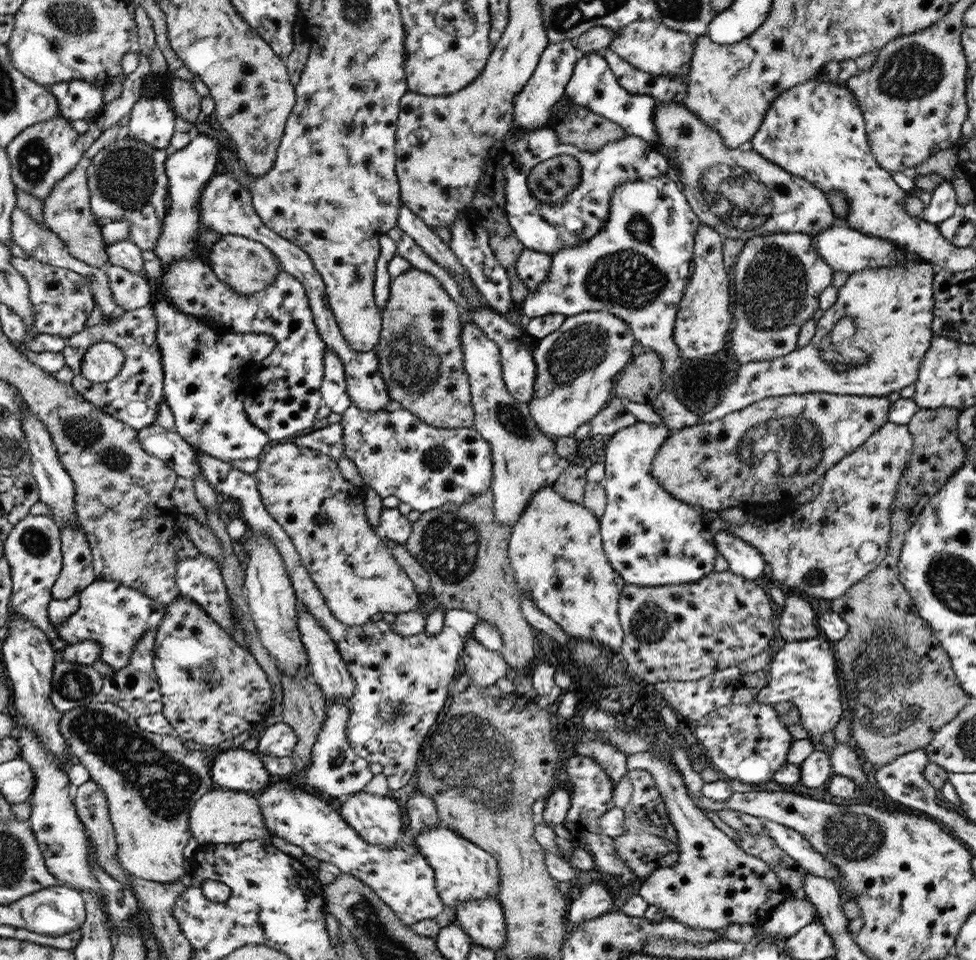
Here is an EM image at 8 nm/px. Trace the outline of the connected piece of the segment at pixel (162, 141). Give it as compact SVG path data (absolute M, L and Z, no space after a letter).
M141 98L134 103L128 121L130 139L142 141L156 149L166 149L172 141L177 119L173 109L162 99Z

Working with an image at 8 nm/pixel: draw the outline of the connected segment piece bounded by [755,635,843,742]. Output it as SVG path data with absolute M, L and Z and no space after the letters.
M822 635L786 643L773 655L767 675L768 684L759 690L755 698L760 704L792 702L800 711L800 723L810 733L809 739L812 742L818 742L823 735L833 732L843 718L840 682L836 672L838 663L830 643Z

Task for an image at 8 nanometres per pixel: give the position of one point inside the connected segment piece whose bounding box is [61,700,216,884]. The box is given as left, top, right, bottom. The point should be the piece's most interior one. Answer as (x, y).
(151, 781)

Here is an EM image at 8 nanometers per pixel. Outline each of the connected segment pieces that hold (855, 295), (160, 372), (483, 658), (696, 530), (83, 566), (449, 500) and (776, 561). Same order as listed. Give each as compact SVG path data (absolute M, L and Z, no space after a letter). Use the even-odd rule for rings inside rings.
M908 261L901 265L894 265L893 267L878 267L877 269L862 269L861 271L849 274L846 283L838 289L837 301L824 311L820 320L816 321L815 334L810 341L810 344L793 350L786 356L780 356L774 360L764 360L749 362L748 364L740 365L738 377L730 383L728 390L724 392L718 403L715 403L706 412L699 412L699 423L712 422L724 418L727 414L733 413L737 410L742 410L746 406L750 406L753 402L758 402L763 398L786 396L788 394L800 393L814 393L814 392L828 392L830 394L849 394L850 396L873 396L886 397L892 392L899 392L902 388L915 384L923 356L931 345L933 339L933 330L931 327L933 321L933 310L935 298L933 295L933 282L935 277L935 269L930 261Z
M150 305L125 311L115 322L104 320L96 326L85 325L85 329L80 333L67 338L65 349L61 350L65 364L74 371L72 388L83 394L94 406L112 418L134 427L134 430L149 427L157 420L161 400L165 398L164 358L157 342L158 330L159 322L155 310ZM100 341L118 345L125 354L125 362L121 372L116 374L114 379L104 383L92 383L80 372L80 365L86 349Z
M468 637L461 656L462 669L481 687L487 687L506 677L507 663L498 652L486 650L476 638Z
M639 421L632 426L618 430L616 434L613 434L604 445L606 451L605 460L605 476L601 481L601 484L605 487L607 494L607 503L605 513L601 516L601 538L604 540L604 549L609 563L614 567L614 570L618 571L618 574L622 576L622 579L626 584L635 586L676 586L678 583L690 583L698 582L700 578L704 578L707 574L714 571L714 561L719 555L715 547L714 542L714 527L711 527L705 519L700 516L702 509L699 507L699 511L694 509L694 504L686 504L678 498L674 498L671 494L668 494L650 474L650 467L654 460L654 455L658 452L662 443L672 434L668 430L668 427L663 425L648 425Z
M64 525L61 529L61 550L64 568L53 587L53 600L68 600L97 581L89 538L82 527Z
M351 403L341 415L339 423L343 426L344 454L357 466L364 488L372 488L382 499L396 496L410 504L413 510L425 513L444 504L465 503L474 495L488 490L494 481L492 447L474 428L430 426L406 408L367 411Z
M888 421L882 425L862 446L848 454L826 472L820 480L822 490L811 502L782 514L754 519L742 525L733 524L727 527L719 524L716 527L748 541L770 564L770 578L785 590L796 590L803 596L822 605L843 596L854 584L862 582L866 575L874 570L874 562L866 564L858 560L858 547L869 540L876 542L886 550L890 536L890 511L892 510L895 492L907 462L911 459L913 436L907 425Z

